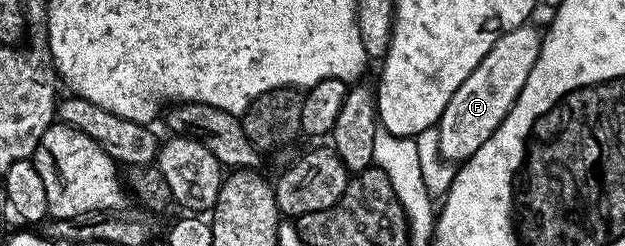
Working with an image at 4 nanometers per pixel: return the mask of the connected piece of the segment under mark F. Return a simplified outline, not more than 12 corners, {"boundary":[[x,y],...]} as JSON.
{"boundary":[[502,35],[440,116],[440,155],[463,163],[494,135],[540,54]]}

